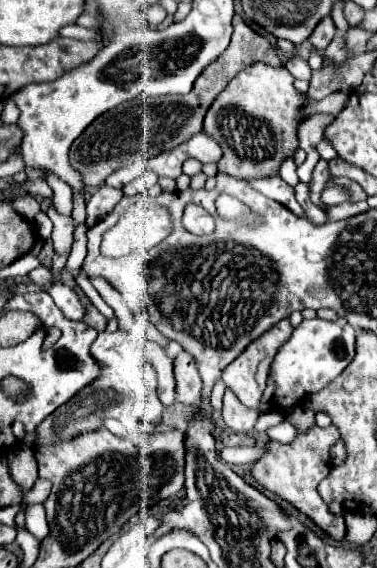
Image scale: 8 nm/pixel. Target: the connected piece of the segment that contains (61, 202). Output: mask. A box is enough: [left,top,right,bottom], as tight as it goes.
[45,170,73,216]

